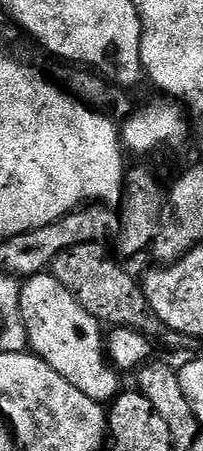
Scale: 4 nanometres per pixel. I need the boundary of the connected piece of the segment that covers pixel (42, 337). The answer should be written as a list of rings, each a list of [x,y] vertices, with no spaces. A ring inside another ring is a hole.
[[[51,272],[36,274],[19,287],[18,318],[24,321],[21,322],[22,329],[28,337],[31,353],[74,384],[74,388],[101,404],[111,403],[121,393],[121,375],[106,357],[106,334],[102,323]]]

